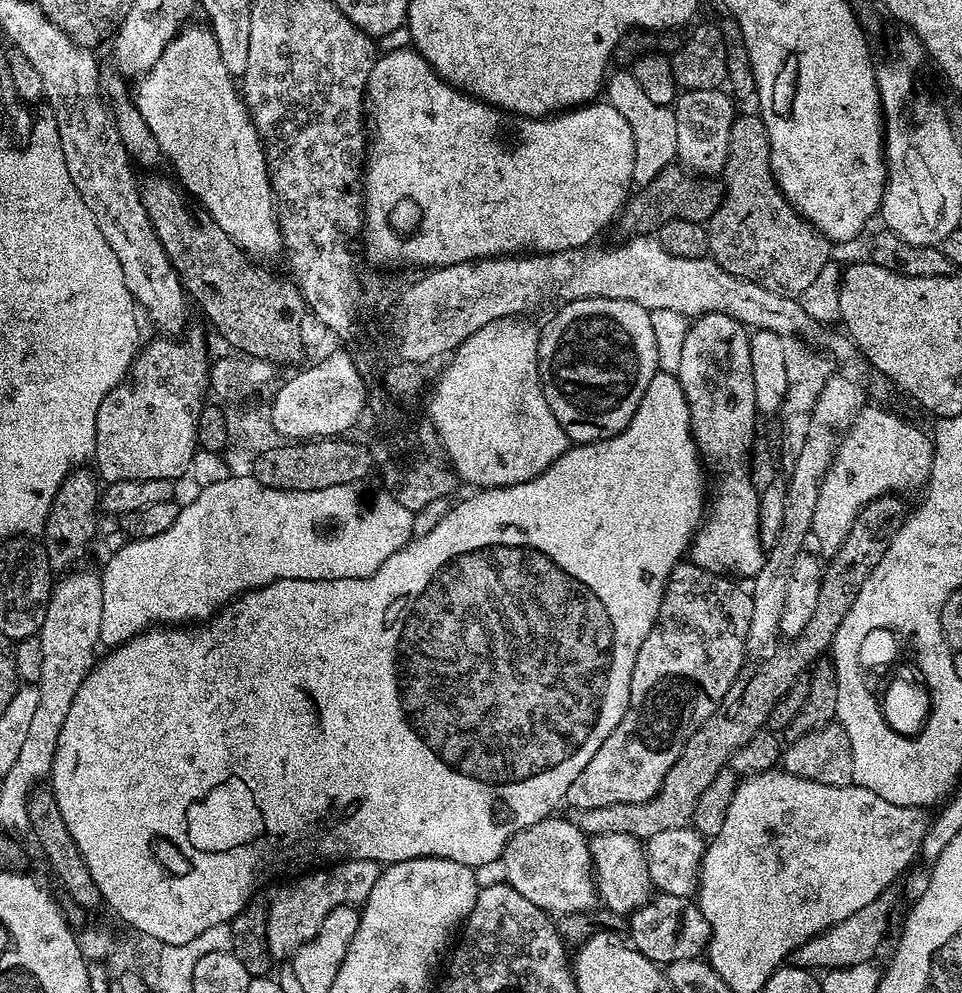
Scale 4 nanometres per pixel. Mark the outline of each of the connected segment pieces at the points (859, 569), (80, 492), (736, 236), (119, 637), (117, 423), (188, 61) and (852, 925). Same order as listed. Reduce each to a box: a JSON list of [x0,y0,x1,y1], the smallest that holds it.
[[570,494,906,842],[42,467,100,572],[706,115,833,298],[99,474,414,646],[94,332,210,482],[134,27,284,261],[791,892,894,971]]

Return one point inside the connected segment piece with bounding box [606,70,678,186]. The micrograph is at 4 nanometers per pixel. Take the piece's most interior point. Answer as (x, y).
(654, 125)

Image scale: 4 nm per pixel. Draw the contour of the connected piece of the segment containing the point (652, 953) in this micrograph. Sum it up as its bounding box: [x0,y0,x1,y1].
[627,895,712,966]

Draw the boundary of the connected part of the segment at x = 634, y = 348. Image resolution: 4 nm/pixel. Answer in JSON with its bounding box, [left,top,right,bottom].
[540,298,658,445]

